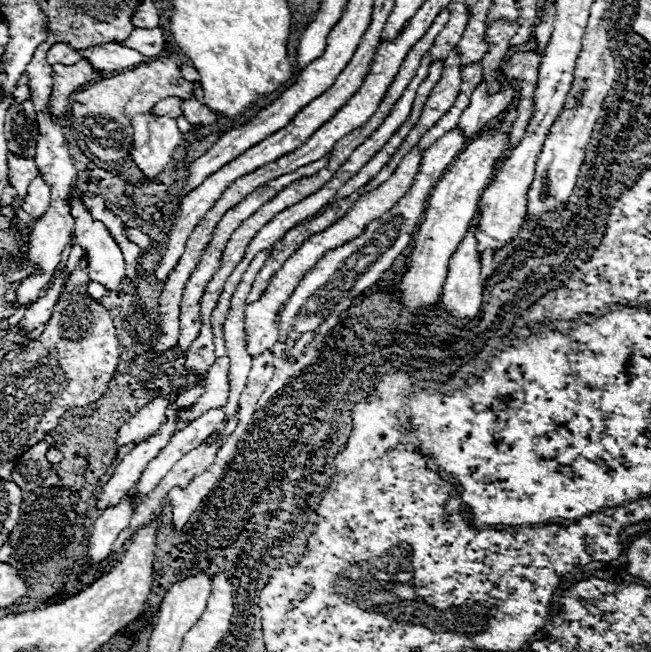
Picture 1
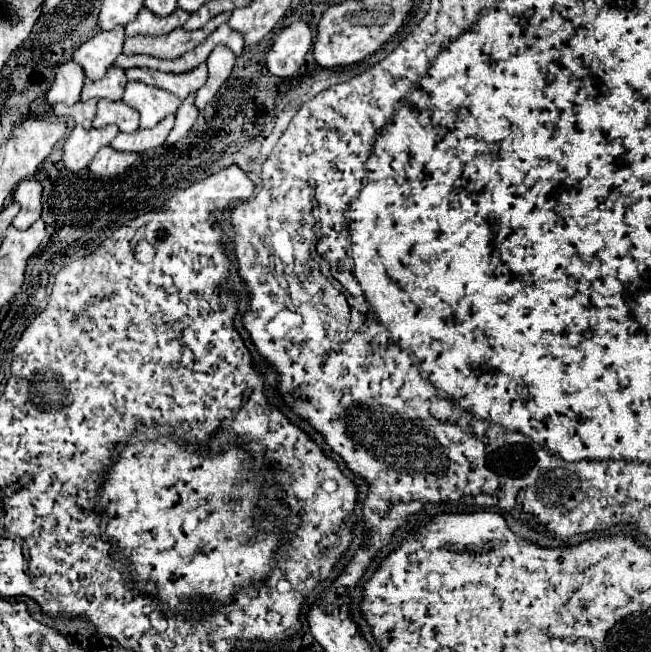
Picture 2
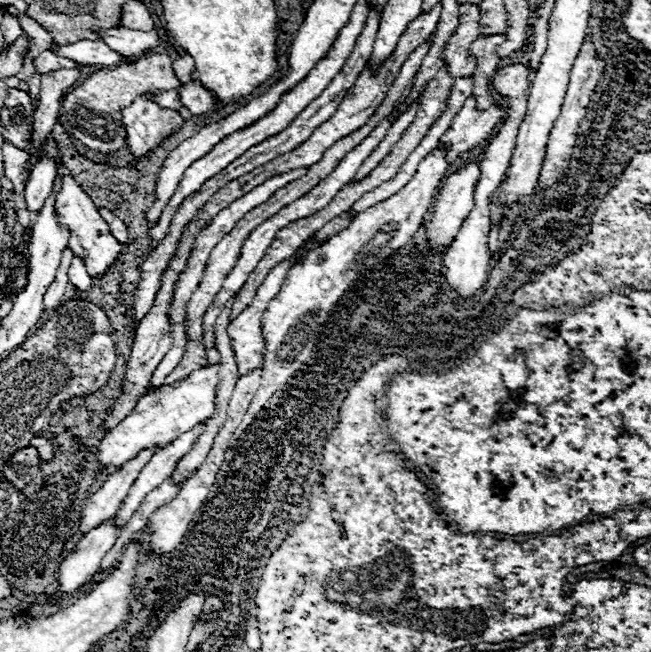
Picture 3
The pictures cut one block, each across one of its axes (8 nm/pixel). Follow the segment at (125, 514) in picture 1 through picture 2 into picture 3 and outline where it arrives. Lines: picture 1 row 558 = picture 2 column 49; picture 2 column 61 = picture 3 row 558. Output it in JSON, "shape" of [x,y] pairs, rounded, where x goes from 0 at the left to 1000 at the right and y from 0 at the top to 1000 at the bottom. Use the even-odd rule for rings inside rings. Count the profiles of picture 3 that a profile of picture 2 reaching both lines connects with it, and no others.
{"shape":[[[166,798],[166,804],[154,804],[151,810],[138,813],[117,837],[117,844],[101,853],[101,859],[92,865],[89,877],[89,917],[95,911],[111,911],[126,893],[132,893],[135,883],[141,883],[151,871],[163,847],[175,837],[181,825],[181,807],[175,798]]]}

